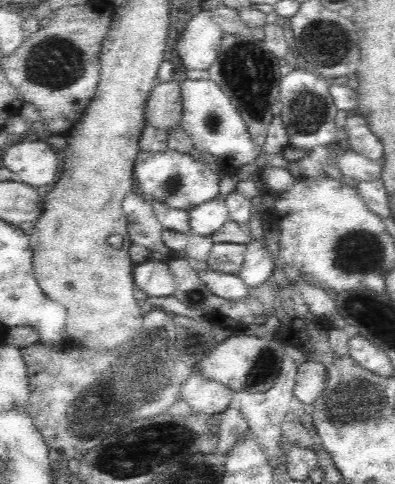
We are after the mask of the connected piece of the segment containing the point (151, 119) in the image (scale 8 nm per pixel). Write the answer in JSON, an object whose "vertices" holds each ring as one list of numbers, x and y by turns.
{"vertices":[[178,79,153,86,144,107,146,124,168,133,181,122,182,114,183,105]]}

